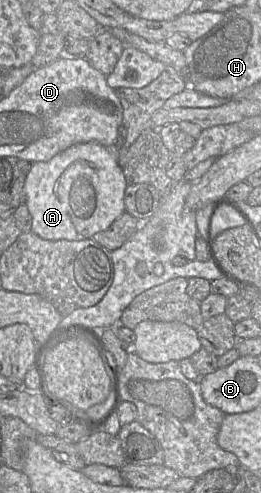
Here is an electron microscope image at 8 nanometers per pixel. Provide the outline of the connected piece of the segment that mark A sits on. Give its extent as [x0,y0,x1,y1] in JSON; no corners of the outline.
[24,142,127,241]

